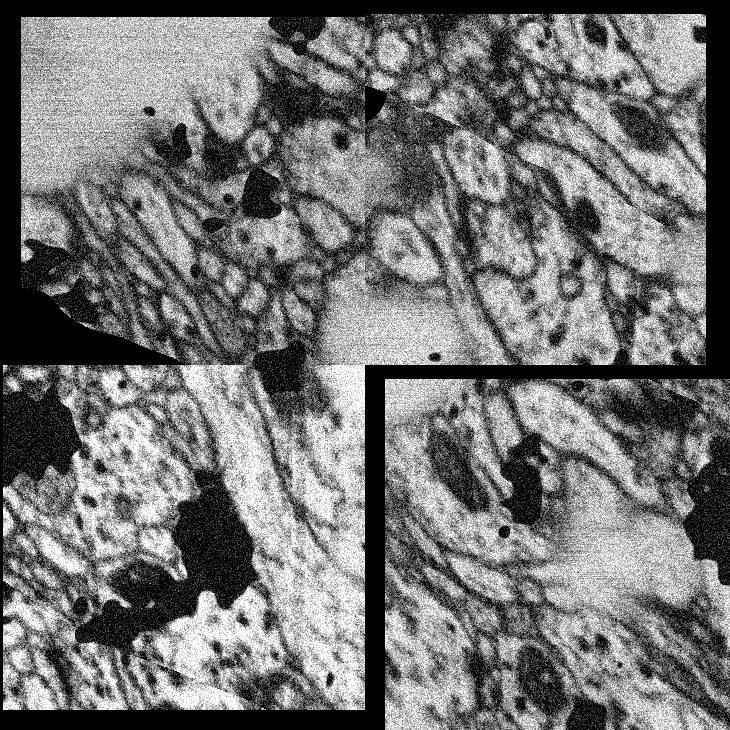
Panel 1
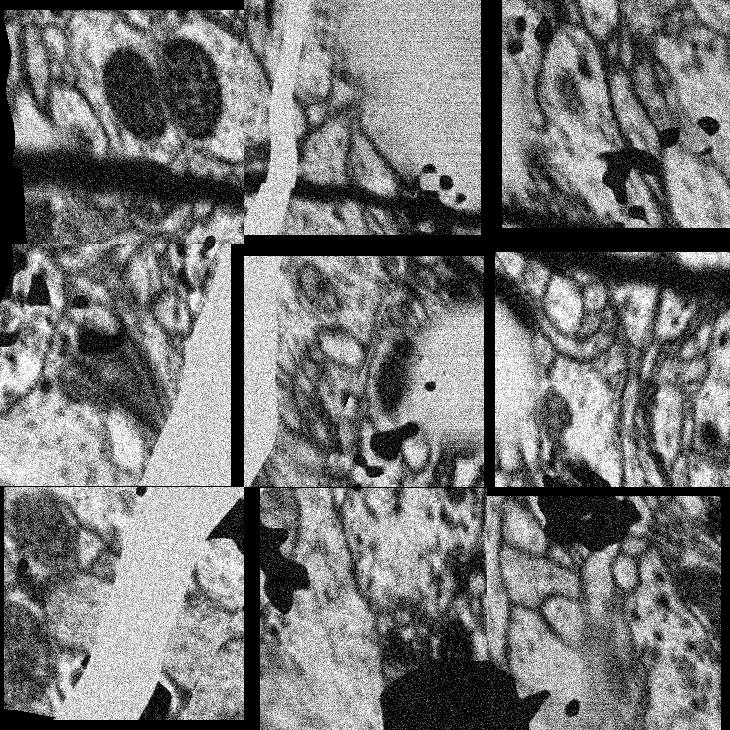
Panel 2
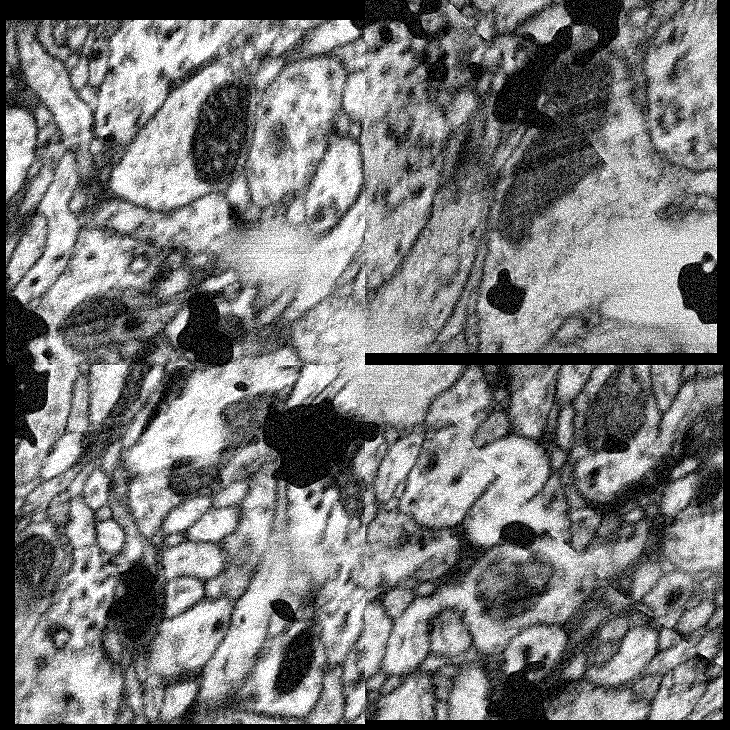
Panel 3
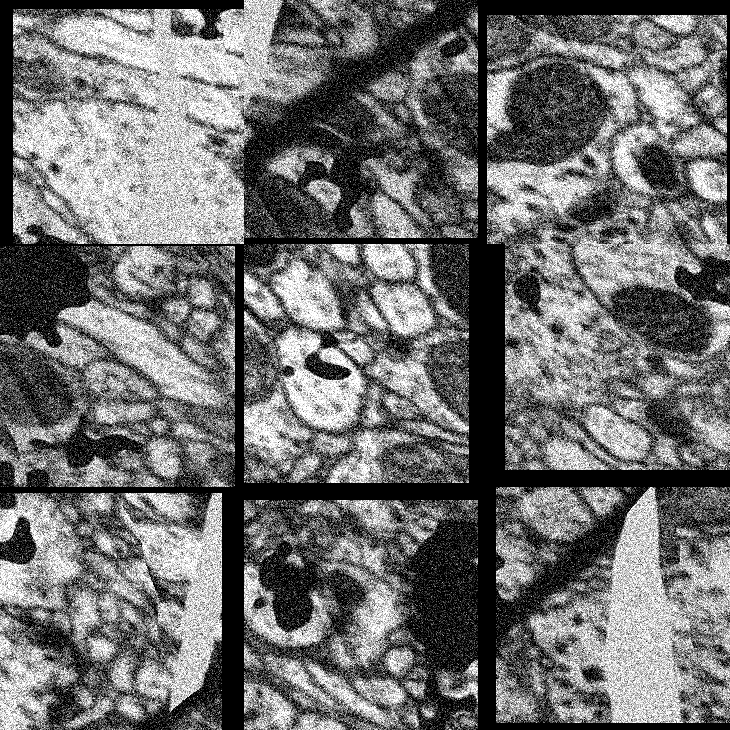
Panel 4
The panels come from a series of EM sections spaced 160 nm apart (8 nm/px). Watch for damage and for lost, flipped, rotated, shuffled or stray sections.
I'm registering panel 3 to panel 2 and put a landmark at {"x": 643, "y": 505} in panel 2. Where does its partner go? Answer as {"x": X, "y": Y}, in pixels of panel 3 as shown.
{"x": 93, "y": 474}

